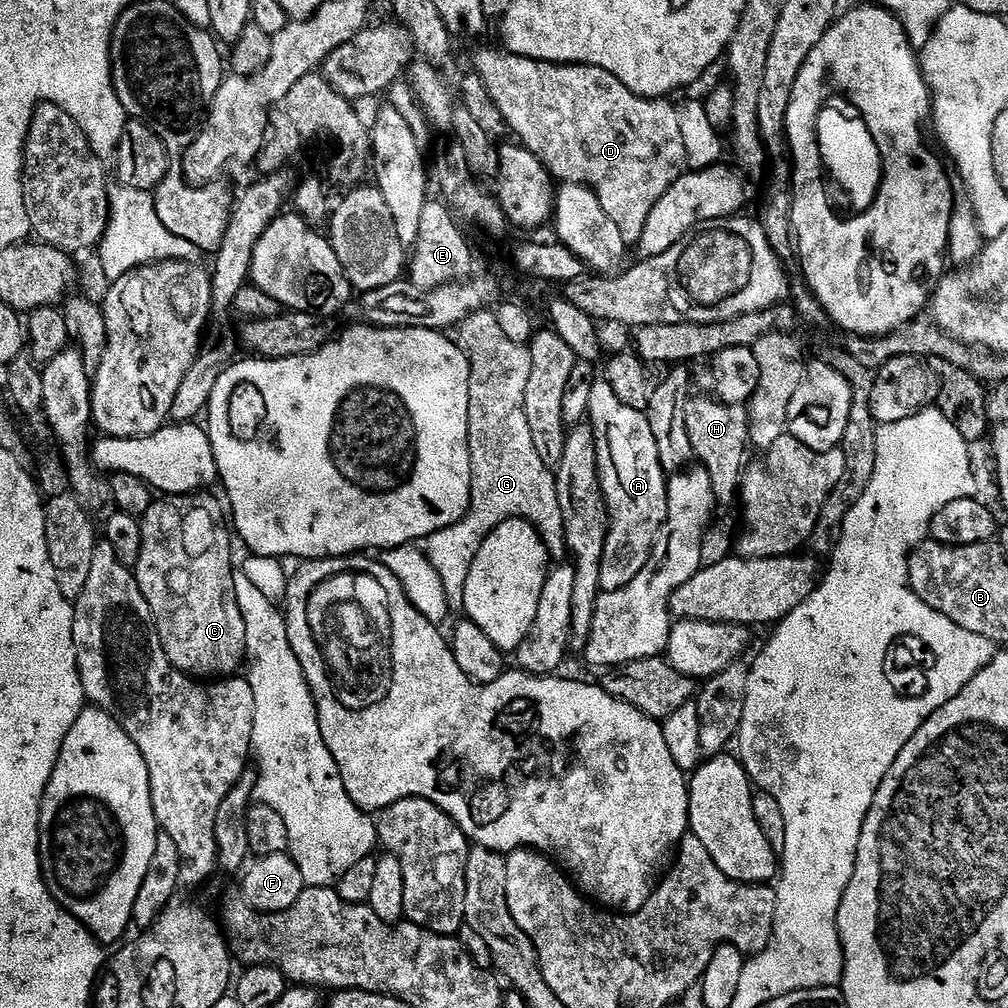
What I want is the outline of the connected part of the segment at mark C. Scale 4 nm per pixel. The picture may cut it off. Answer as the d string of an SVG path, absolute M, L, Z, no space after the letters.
M208 494L153 499L148 511L139 521L142 530L142 554L138 554L134 575L150 606L152 619L156 621L166 658L170 658L178 671L196 678L228 678L239 673L236 672L239 668L241 671L242 661L246 656L246 626L235 598L232 577L233 537L226 523L226 512L222 504L220 509L220 504L214 497L204 495Z

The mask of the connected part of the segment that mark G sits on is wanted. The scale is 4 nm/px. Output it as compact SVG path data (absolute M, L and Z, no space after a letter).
M492 310L470 314L459 325L458 332L469 366L468 445L472 501L462 519L430 534L422 542L423 554L430 566L434 566L438 578L442 578L442 590L446 590L448 607L452 610L463 609L466 574L478 554L480 543L503 520L515 518L534 525L548 548L549 557L560 558L566 552L556 478L553 469L544 464L538 450L534 450L534 438L530 438L530 426L526 422L524 395L532 365L528 349L518 342L510 342L510 338L502 334L502 326L498 326L498 318Z

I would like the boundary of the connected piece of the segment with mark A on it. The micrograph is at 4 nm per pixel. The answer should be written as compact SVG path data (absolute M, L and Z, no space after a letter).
M603 378L593 379L592 389L590 390L590 406L588 407L586 420L594 434L594 442L596 443L596 469L600 475L600 489L604 495L604 504L608 507L608 537L606 538L606 546L604 547L604 553L600 562L600 586L603 591L613 592L629 584L644 569L648 561L648 555L652 553L652 546L656 543L656 537L660 534L660 528L664 524L664 519L668 517L668 480L666 479L664 467L658 462L658 446L654 446L654 434L650 431L650 422L647 415L634 410L630 406L626 406L626 402L622 402L622 398L618 398L618 394L614 394L614 390L610 390L608 381Z

